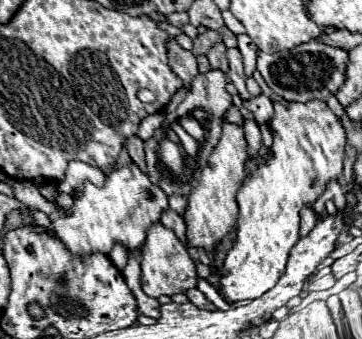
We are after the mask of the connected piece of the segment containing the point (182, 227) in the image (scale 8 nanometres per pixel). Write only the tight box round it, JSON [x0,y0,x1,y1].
[161,209,187,241]

